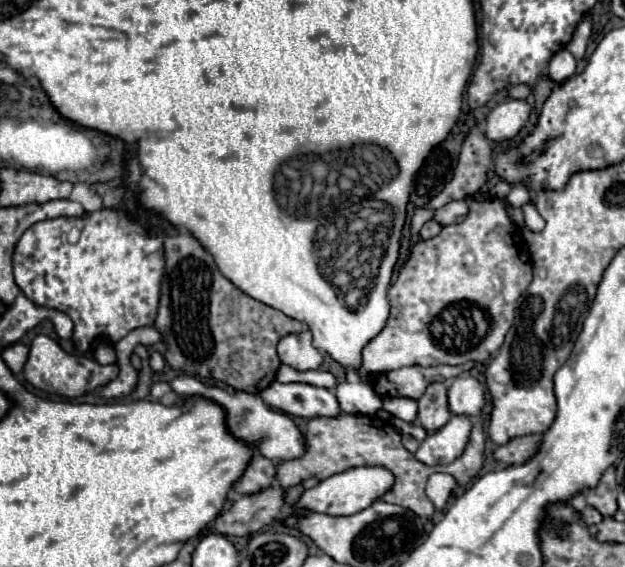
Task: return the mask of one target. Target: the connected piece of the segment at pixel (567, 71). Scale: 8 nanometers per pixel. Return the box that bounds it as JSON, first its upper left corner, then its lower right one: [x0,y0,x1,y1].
[549,48,577,84]

